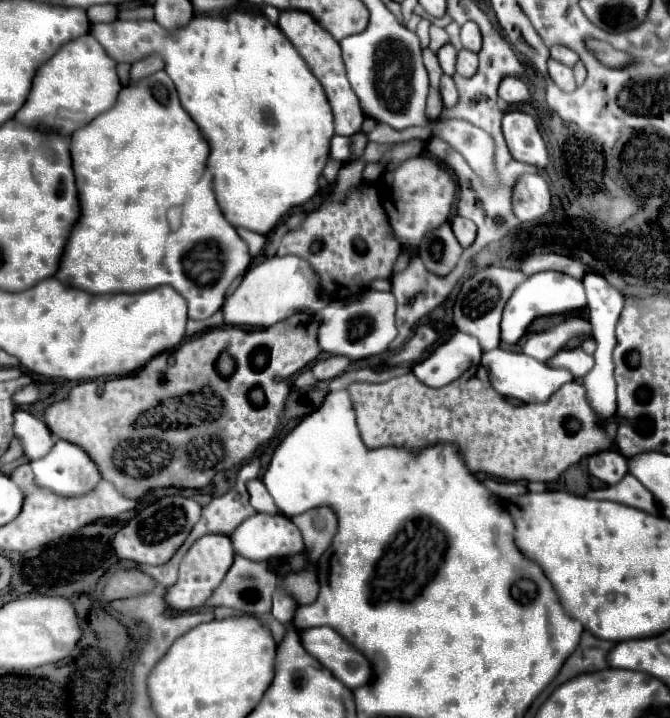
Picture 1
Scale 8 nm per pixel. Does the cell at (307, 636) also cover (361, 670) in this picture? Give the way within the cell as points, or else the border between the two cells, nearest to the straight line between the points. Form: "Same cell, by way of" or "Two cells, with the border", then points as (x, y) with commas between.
Same cell, by way of (311, 646), (363, 667)

